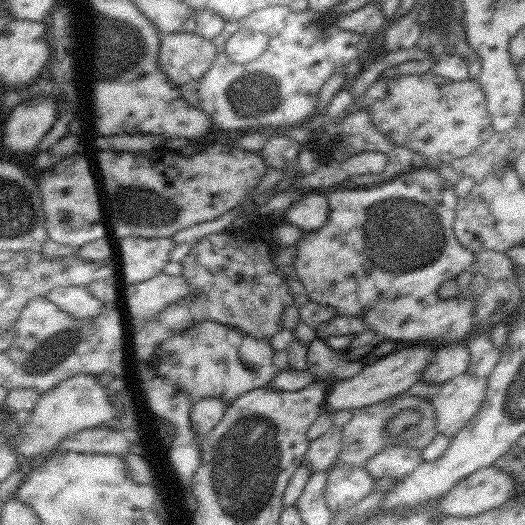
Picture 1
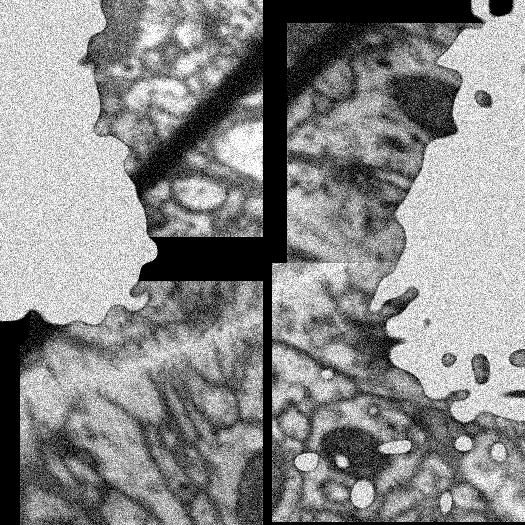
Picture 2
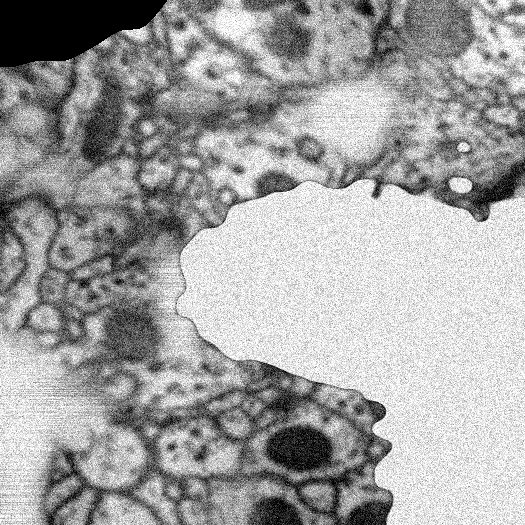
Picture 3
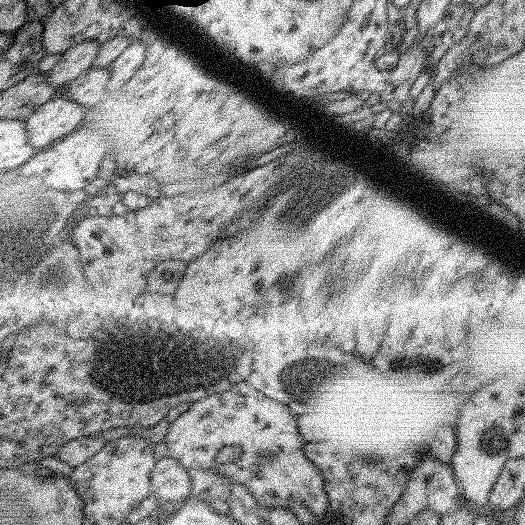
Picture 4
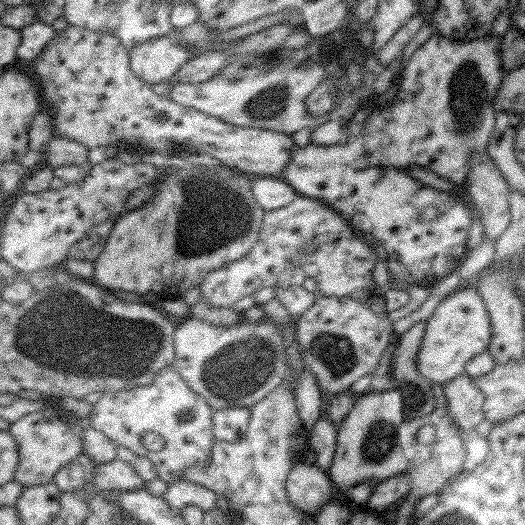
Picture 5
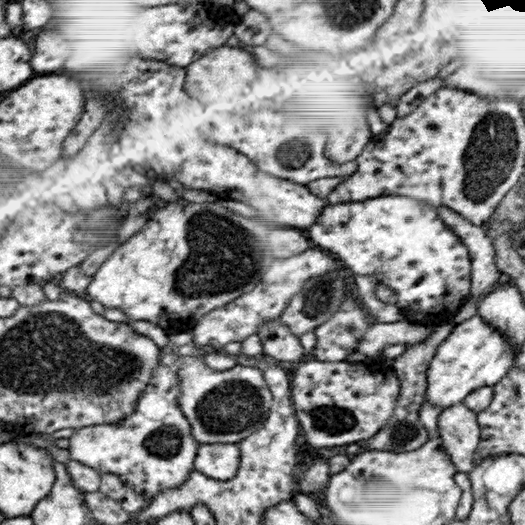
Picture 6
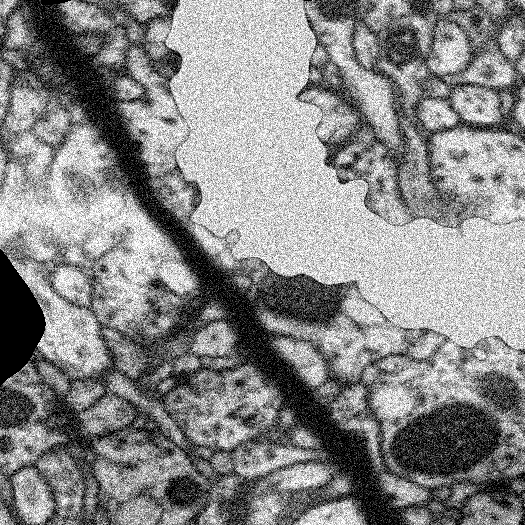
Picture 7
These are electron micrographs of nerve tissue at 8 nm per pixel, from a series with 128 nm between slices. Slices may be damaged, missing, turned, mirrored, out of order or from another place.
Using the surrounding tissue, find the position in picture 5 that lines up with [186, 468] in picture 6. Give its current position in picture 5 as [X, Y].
[201, 433]

